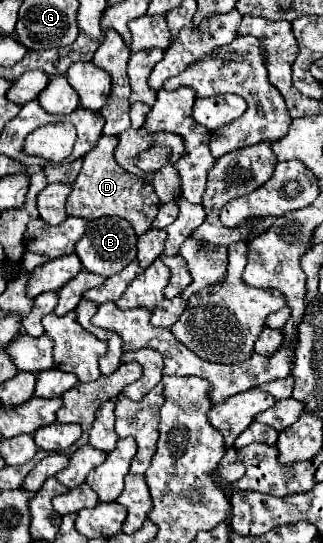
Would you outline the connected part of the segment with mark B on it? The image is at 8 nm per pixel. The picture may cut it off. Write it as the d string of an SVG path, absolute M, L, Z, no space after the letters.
M99 217L87 223L85 235L75 243L75 253L79 255L83 267L91 273L99 273L103 277L111 277L113 273L121 271L129 261L137 255L137 235L133 233L131 225L121 217Z

